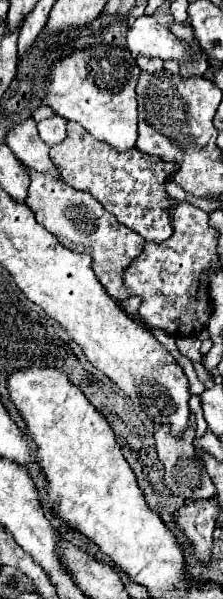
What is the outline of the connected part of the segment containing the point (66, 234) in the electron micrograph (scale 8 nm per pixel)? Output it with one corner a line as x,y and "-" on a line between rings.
30,171
30,179
32,181
30,181
26,205
30,205
36,219
64,247
78,251
78,253
86,253
92,257
96,277
100,279
100,283
106,287
106,291
114,299
122,301
122,299
130,297
130,293
126,293
126,287
122,285
122,269
134,257
138,257
138,253
142,251
142,245
144,245
142,237
136,231
132,231
130,227
114,221
114,215
108,213
100,205
100,201
90,197
90,193
82,193
82,191
66,185
64,181
58,179
58,175

